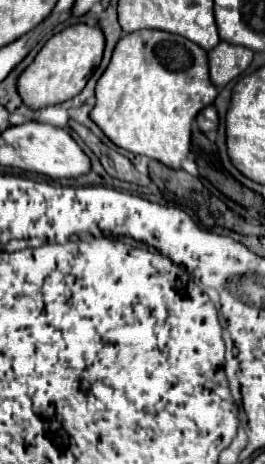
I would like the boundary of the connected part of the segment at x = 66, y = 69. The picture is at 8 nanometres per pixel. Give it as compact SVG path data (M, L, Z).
M72 24L62 32L54 34L38 52L34 62L26 68L26 72L18 78L18 92L24 104L30 106L32 110L38 110L48 104L62 104L78 96L84 90L92 72L100 66L104 56L104 46L106 38L100 26Z

